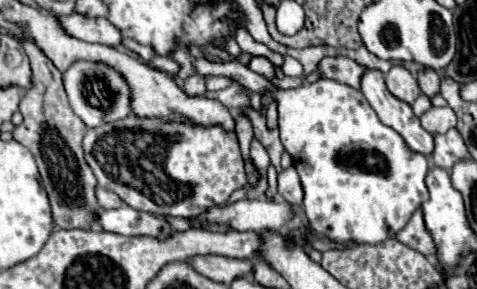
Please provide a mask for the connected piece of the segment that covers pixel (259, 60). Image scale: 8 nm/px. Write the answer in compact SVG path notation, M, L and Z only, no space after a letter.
M254 56L254 60L250 62L248 68L262 74L262 76L266 76L266 78L274 78L274 66L270 64L270 60L266 60L262 56Z

